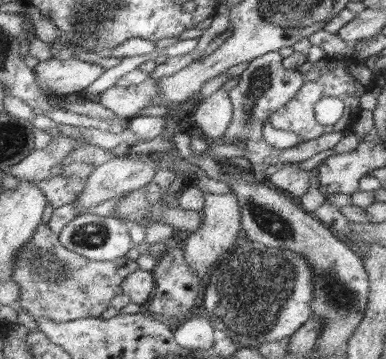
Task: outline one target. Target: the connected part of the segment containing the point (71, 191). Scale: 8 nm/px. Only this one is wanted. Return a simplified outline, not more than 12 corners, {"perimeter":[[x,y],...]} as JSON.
{"perimeter":[[63,163],[36,182],[55,210],[74,202],[95,165]]}

